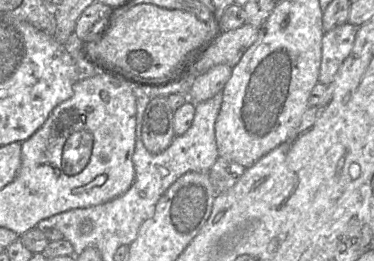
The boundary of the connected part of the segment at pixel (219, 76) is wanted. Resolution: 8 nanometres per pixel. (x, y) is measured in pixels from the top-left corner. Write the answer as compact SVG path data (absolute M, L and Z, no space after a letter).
M219 64L197 77L190 78L190 89L187 94L189 100L196 104L212 98L223 90L231 74L230 66Z

